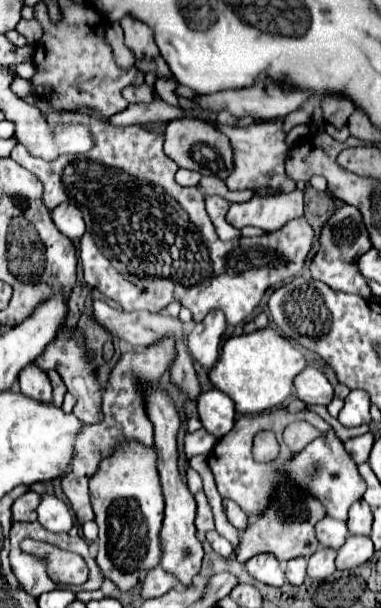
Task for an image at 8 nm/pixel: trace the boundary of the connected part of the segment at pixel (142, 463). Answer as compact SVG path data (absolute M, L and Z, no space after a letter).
M119 443L111 457L103 459L99 471L91 477L89 495L99 525L97 563L107 579L121 591L139 583L139 571L159 563L159 529L163 521L163 495L157 475L157 453L143 443Z

